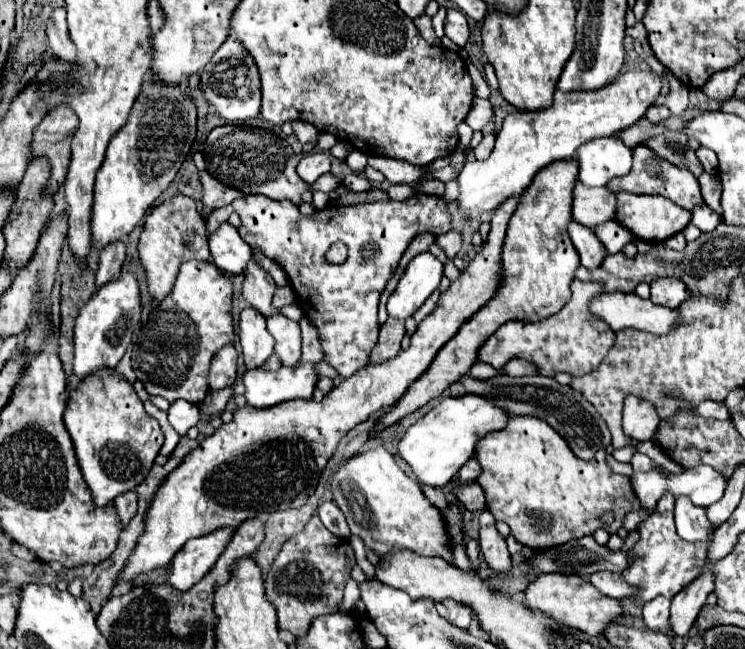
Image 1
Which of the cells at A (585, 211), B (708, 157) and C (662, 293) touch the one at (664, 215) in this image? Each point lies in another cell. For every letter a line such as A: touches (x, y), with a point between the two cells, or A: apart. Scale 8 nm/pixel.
A: touches (616, 205)
B: apart
C: apart

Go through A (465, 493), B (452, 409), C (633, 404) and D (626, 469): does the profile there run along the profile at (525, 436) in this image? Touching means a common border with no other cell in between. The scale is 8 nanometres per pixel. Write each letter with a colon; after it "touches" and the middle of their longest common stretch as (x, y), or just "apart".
A: touches (484, 493)
B: touches (489, 433)
C: apart
D: touches (612, 469)

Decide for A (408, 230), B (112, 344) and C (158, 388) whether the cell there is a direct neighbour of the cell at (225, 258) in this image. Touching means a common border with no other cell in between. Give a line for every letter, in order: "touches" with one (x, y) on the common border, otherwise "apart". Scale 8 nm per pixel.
A: touches (244, 239)
B: apart
C: touches (219, 268)

